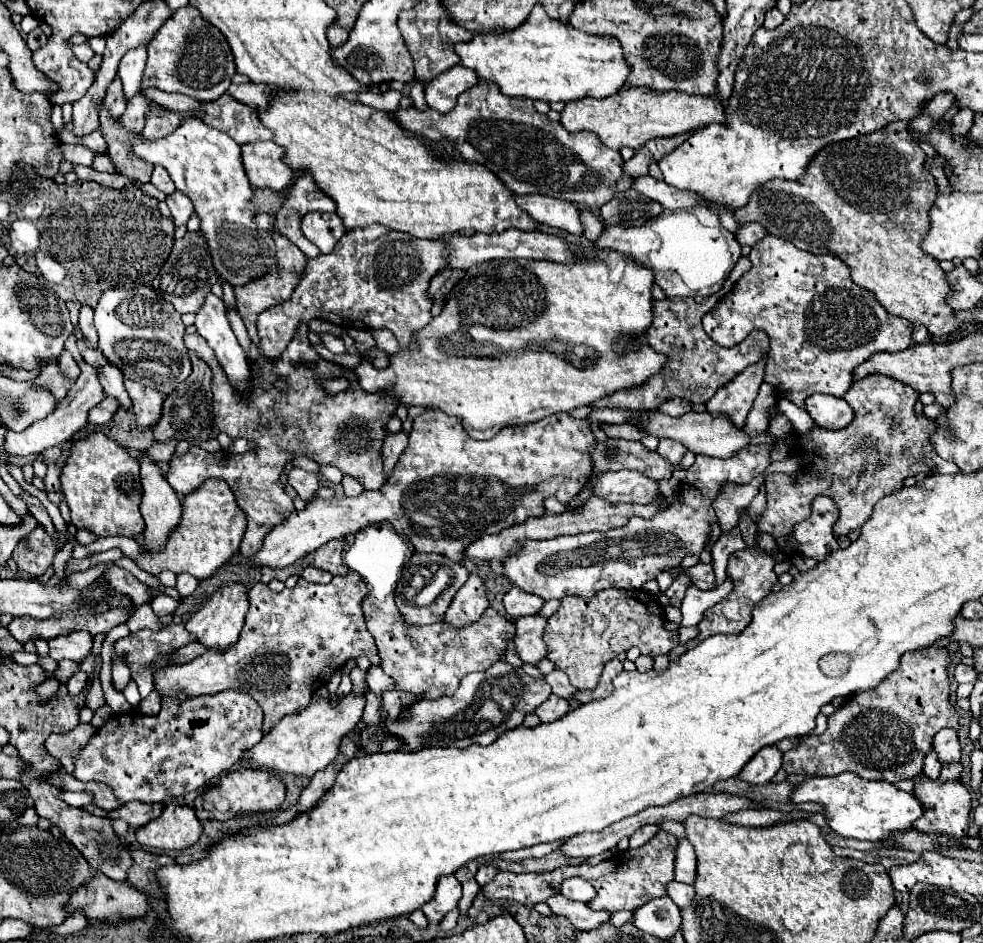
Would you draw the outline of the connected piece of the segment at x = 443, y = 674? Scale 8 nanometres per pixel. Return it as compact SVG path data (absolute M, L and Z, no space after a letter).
M377 523L353 535L345 535L343 561L351 571L363 577L363 583L367 583L367 597L363 599L367 629L375 637L381 669L395 679L397 689L409 691L417 695L417 699L453 695L467 673L485 671L505 655L507 641L513 637L515 627L493 607L489 607L477 623L465 627L463 631L447 627L445 623L419 627L403 623L403 617L395 607L395 587L407 561L407 549L407 541L389 523Z

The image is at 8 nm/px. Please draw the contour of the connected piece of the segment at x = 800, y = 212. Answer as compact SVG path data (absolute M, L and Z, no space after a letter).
M895 121L875 133L823 147L807 165L805 175L795 181L771 179L763 183L755 193L751 193L747 205L735 211L735 219L739 225L761 223L767 233L813 255L831 253L839 257L849 265L851 279L859 287L871 291L891 315L905 317L911 323L921 323L931 335L939 337L959 329L961 323L945 303L945 297L951 291L947 287L945 271L939 267L937 259L931 259L931 255L923 253L919 247L921 237L929 227L927 211L937 197L935 177L923 169L925 159L923 149L907 131L907 123Z

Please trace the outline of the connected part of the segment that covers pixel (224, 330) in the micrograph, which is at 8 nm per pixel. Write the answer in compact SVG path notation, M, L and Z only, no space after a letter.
M213 293L205 295L201 309L195 313L195 329L215 351L223 371L227 373L235 389L247 395L251 391L251 383L249 383L251 369L245 351L237 343L233 329L227 321L225 305L221 297L215 297Z

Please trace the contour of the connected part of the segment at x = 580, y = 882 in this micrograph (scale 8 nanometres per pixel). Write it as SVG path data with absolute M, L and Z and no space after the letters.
M565 879L563 885L561 885L561 893L567 897L567 899L573 899L573 901L585 901L589 903L593 897L595 897L595 889L591 887L591 883L587 883L585 879Z

